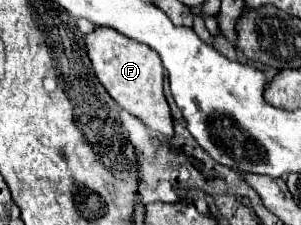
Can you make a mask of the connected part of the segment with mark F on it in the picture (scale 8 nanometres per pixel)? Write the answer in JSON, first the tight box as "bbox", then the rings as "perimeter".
{"bbox":[85,27,173,137],"perimeter":[[[97,27],[93,33],[89,33],[85,37],[85,45],[97,79],[107,89],[107,93],[121,105],[121,109],[129,111],[147,127],[163,133],[165,137],[173,137],[173,117],[163,95],[165,69],[159,55],[151,47],[127,39],[125,35],[107,27]]]}

